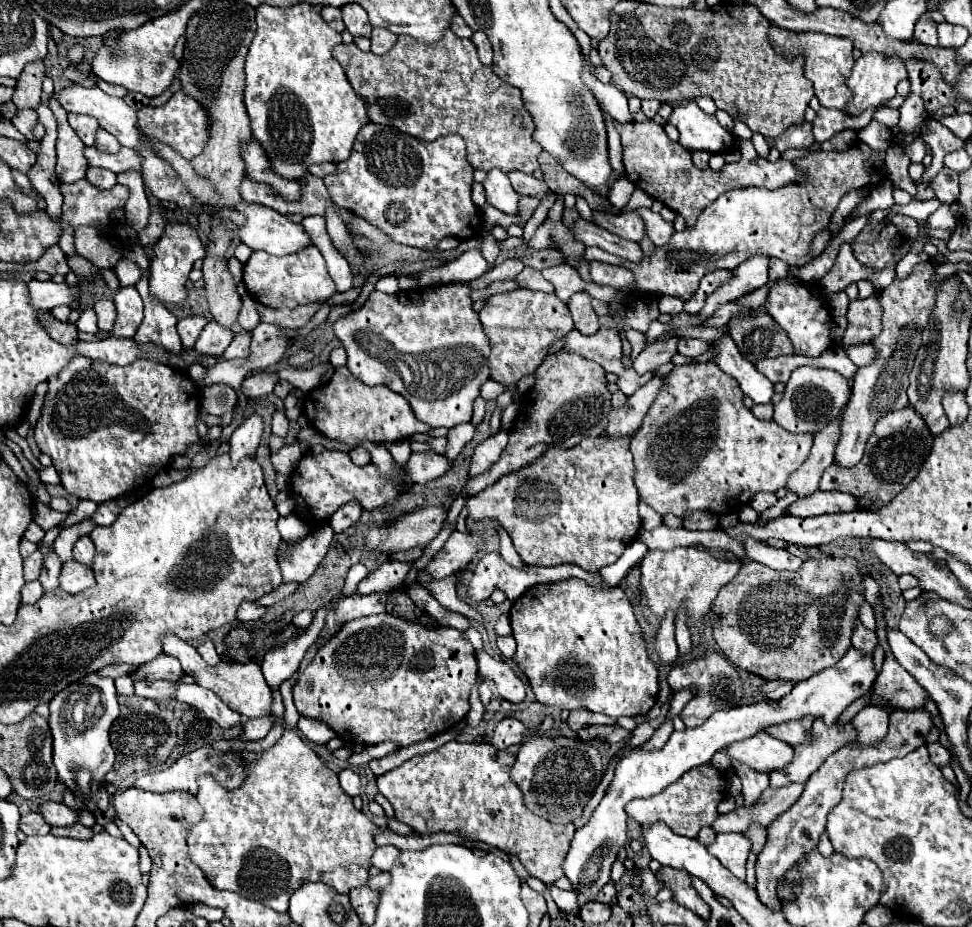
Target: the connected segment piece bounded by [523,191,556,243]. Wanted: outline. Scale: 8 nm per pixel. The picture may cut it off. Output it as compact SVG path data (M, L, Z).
M550 191L549 195L540 202L532 217L526 222L523 228L523 241L525 243L529 242L539 225L546 220L549 208L554 205L555 200L555 194Z

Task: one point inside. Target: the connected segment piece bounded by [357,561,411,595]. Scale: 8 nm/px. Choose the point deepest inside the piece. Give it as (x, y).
(389, 576)

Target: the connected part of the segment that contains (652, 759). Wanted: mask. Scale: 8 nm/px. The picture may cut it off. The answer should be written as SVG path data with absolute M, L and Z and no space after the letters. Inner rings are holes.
M849 647L849 651L829 669L797 683L789 695L785 695L779 701L759 701L751 705L733 707L729 711L717 711L713 713L701 727L685 729L685 731L673 731L665 747L659 751L641 751L633 749L627 753L615 769L613 783L609 791L605 793L603 801L593 811L591 819L575 831L575 837L571 841L571 849L563 863L565 877L573 883L575 893L583 893L587 901L597 901L597 895L601 887L609 881L611 865L617 859L619 847L627 839L627 813L625 805L631 799L637 797L651 797L655 793L661 793L671 783L675 783L683 773L687 773L693 767L699 767L703 763L709 763L715 751L729 747L731 743L743 741L751 735L757 735L759 731L765 731L771 725L787 723L787 721L799 721L807 715L813 719L823 719L825 723L835 723L835 719L859 697L863 697L873 681L877 677L873 655L863 653L855 647Z

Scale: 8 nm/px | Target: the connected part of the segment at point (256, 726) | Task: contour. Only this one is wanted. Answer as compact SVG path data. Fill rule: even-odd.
M265 715L259 719L247 719L247 723L243 725L243 731L245 731L243 737L247 741L259 741L269 733L271 727L273 727L273 715Z

